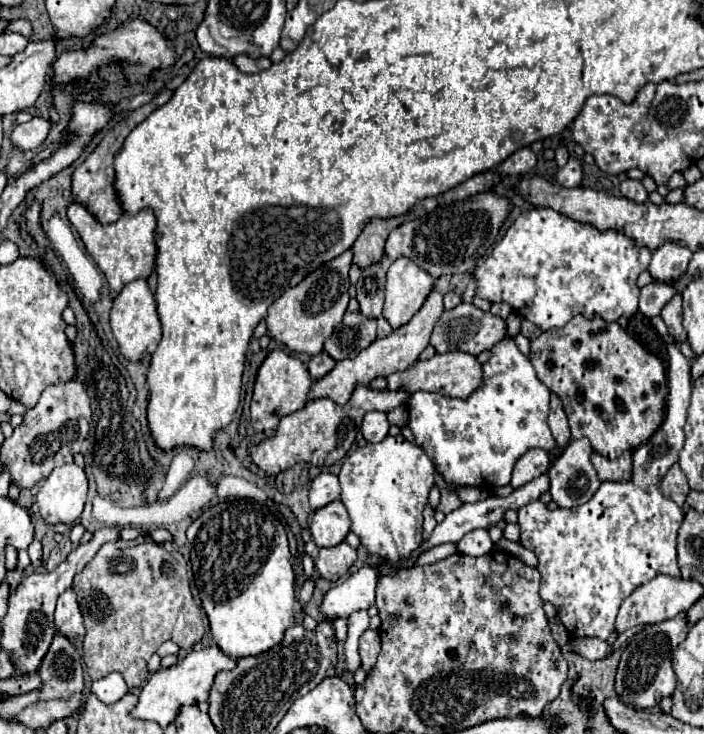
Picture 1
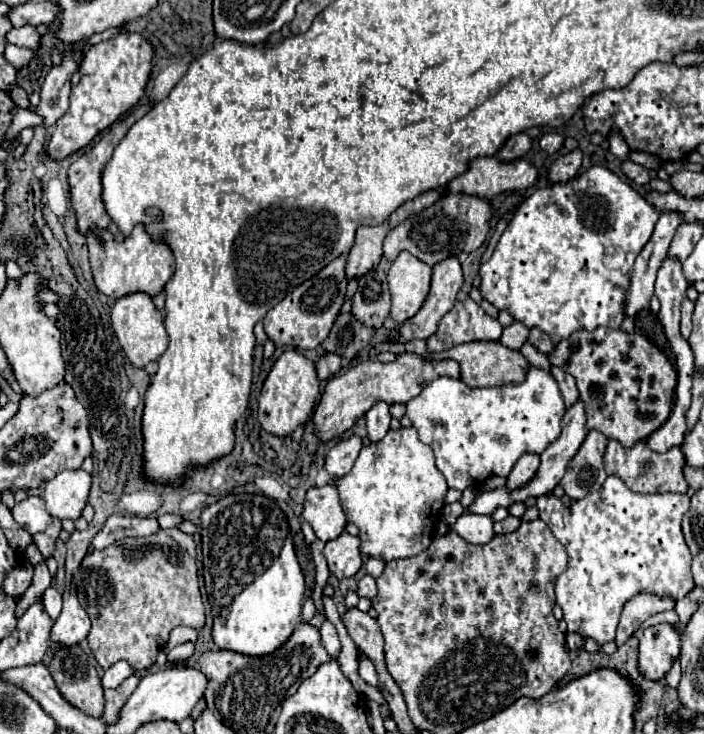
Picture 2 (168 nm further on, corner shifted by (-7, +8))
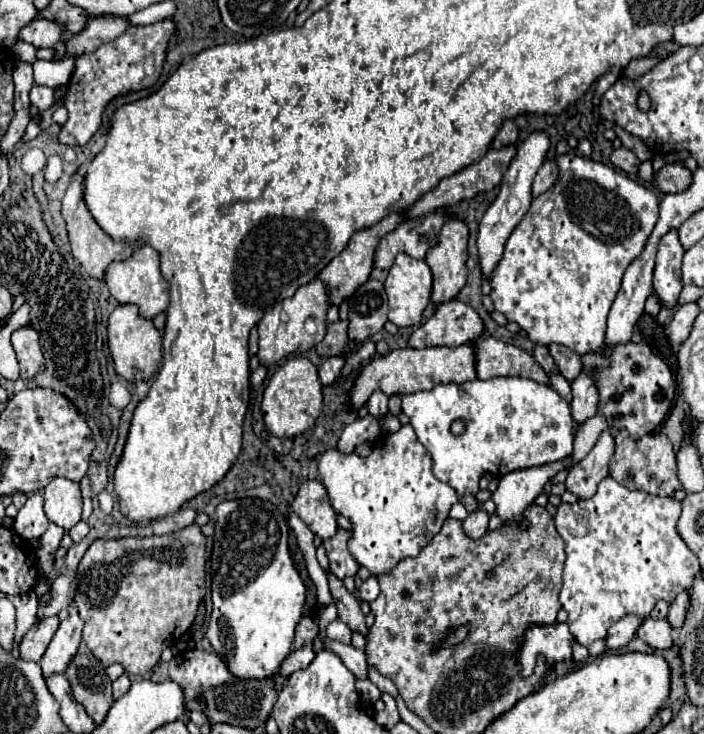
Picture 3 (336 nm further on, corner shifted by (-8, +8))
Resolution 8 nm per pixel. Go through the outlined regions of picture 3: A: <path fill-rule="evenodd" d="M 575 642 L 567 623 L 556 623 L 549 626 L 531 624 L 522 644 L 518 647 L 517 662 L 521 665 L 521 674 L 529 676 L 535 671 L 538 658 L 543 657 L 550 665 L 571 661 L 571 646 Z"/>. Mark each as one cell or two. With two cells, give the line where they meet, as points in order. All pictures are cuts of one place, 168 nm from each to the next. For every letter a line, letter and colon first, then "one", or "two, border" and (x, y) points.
A: one

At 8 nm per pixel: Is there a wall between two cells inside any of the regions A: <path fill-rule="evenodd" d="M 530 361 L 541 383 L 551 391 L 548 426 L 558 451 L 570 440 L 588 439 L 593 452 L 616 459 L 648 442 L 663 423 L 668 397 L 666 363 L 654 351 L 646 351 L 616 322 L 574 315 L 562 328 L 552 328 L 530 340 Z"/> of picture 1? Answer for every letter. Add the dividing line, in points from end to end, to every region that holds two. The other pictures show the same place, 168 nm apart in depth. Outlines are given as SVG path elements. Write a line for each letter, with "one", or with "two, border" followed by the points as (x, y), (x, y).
A: two, border (551, 394), (553, 393), (561, 403), (562, 410), (567, 418), (571, 439)

